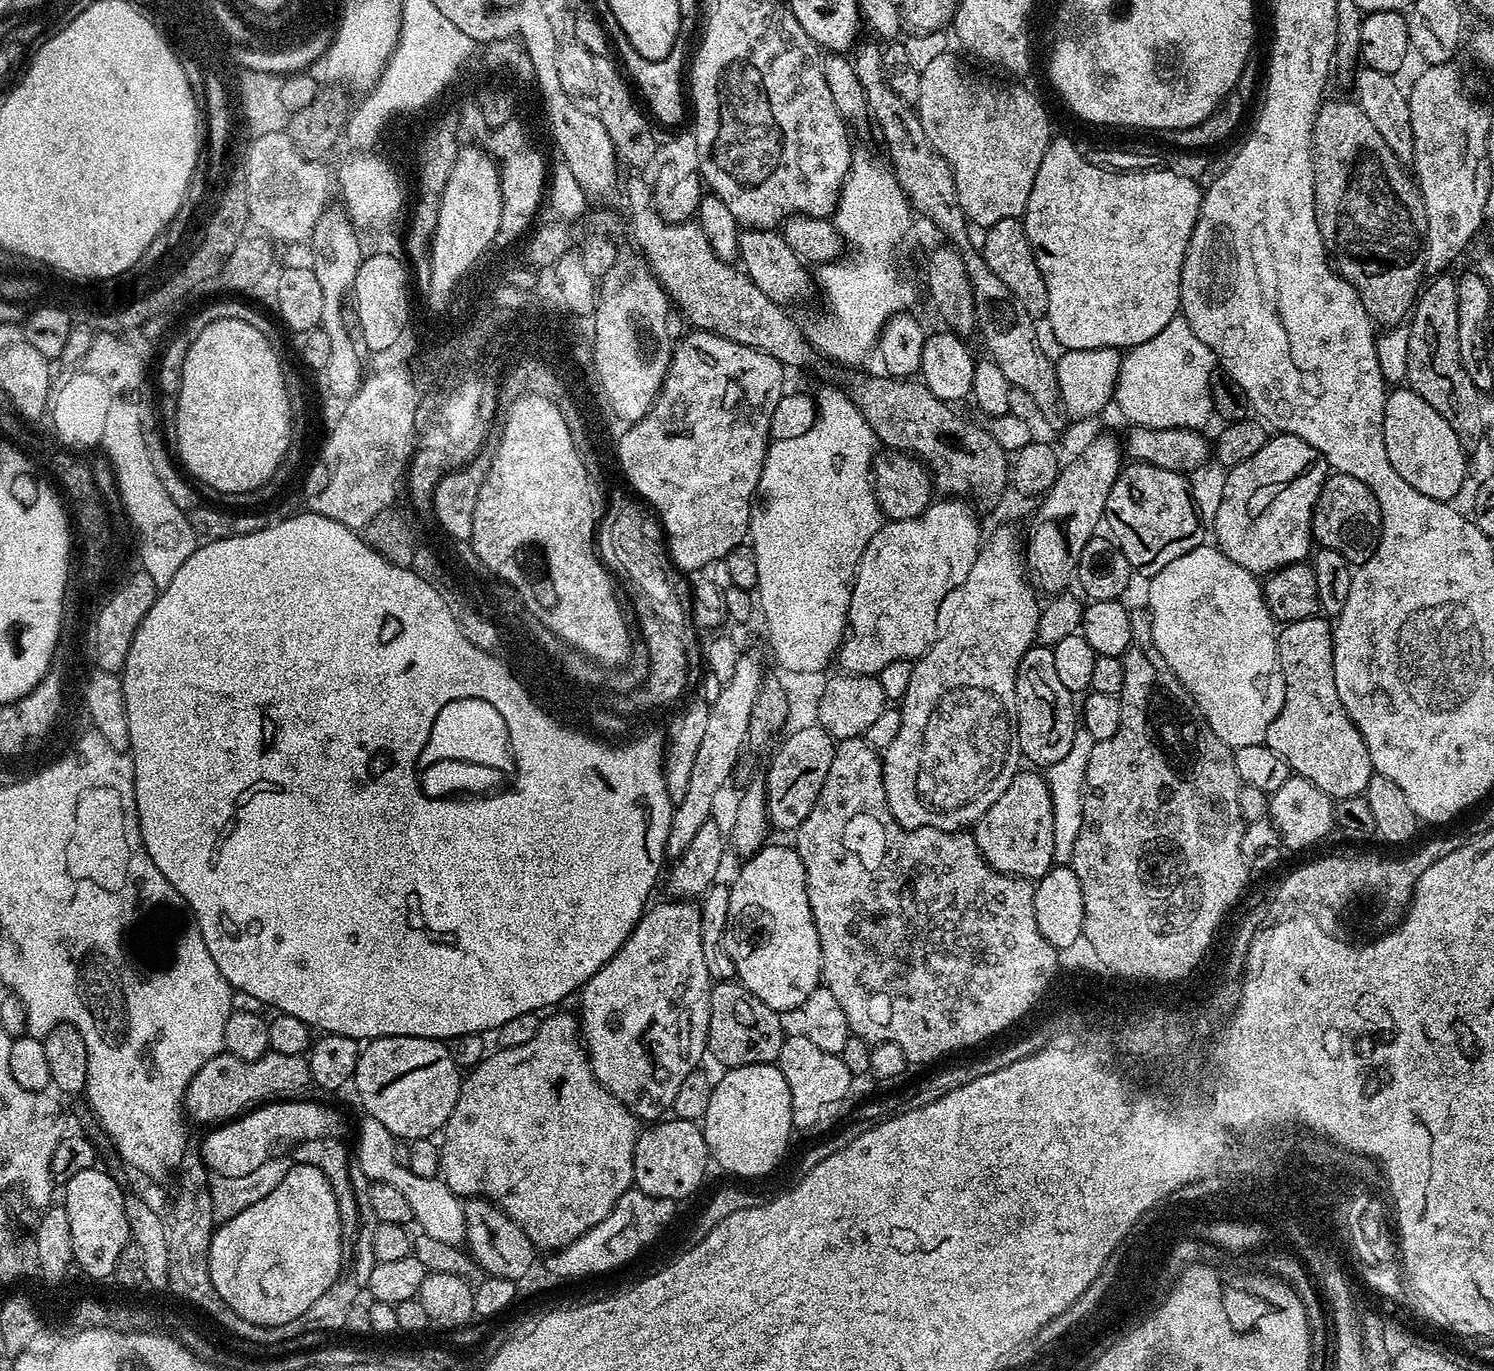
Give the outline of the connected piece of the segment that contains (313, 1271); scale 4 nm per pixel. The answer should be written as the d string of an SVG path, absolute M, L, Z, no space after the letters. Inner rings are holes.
M293 1163L284 1177L275 1181L274 1190L242 1213L234 1214L213 1231L208 1246L210 1282L222 1302L251 1323L276 1327L304 1314L332 1284L342 1276L340 1263L345 1263L338 1202L326 1174L309 1164Z

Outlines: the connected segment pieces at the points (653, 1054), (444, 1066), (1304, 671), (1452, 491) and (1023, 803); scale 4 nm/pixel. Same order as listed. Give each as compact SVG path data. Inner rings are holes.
M684 898L668 903L672 904L660 904L657 908L655 906L649 907L634 926L632 933L626 938L626 942L616 951L614 958L610 958L610 962L603 964L584 983L584 987L579 989L578 992L578 996L580 996L578 1023L582 1033L582 1043L588 1053L588 1060L592 1064L592 1069L598 1078L598 1082L606 1090L610 1090L610 1094L614 1094L614 1098L622 1101L637 1118L641 1121L646 1120L644 1122L655 1121L657 1118L663 1117L671 1109L672 1103L674 1102L674 1094L678 1094L678 1086L682 1086L682 1082L686 1078L686 1074L690 1074L690 1070L700 1067L702 1061L705 1059L708 1046L710 994L712 993L714 981L710 970L706 970L706 958L702 958L702 922L700 921L700 909L695 903L689 902Z
M380 1036L377 1040L367 1041L360 1049L360 1057L358 1058L358 1066L356 1067L354 1077L354 1089L356 1088L357 1094L360 1095L360 1104L364 1107L363 1111L367 1115L378 1118L378 1122L382 1122L382 1126L386 1126L386 1130L390 1130L393 1137L400 1139L401 1136L404 1142L432 1138L443 1129L444 1123L450 1118L450 1114L458 1102L461 1083L461 1069L456 1067L454 1058L450 1058L450 1050L448 1049L447 1043L442 1040L427 1040L424 1036Z
M1319 615L1299 620L1293 624L1284 624L1276 638L1279 675L1284 675L1284 705L1280 713L1272 716L1266 730L1264 743L1274 754L1278 754L1295 775L1306 778L1318 786L1327 796L1336 800L1345 800L1359 796L1368 788L1374 774L1366 742L1338 698L1338 686L1334 686L1334 658L1332 657L1333 625Z
M1407 386L1393 387L1384 398L1382 434L1390 466L1394 466L1414 490L1426 494L1431 500L1455 501L1468 476L1468 460L1464 457L1466 448L1450 428L1450 422L1446 422L1430 402Z
M1021 770L1016 773L1016 777L1002 790L998 802L982 814L982 818L974 825L974 835L976 845L980 853L984 855L984 860L992 868L997 868L1000 872L1006 872L1010 876L1022 876L1033 882L1045 876L1049 868L1053 867L1054 861L1054 806L1050 798L1048 781L1039 771Z

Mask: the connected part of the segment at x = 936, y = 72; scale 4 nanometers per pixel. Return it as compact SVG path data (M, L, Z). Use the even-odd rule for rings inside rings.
M948 50L942 52L919 69L921 90L914 104L918 109L922 130L926 130L926 138L930 138L934 150L946 158L954 174L956 197L964 215L973 225L981 224L981 229L987 230L994 222L1002 222L1002 218L1023 217L1038 166L1042 166L1042 158L1054 139L1052 120L1043 102L1030 89L1020 84L1003 84L1000 80L979 76L951 54Z

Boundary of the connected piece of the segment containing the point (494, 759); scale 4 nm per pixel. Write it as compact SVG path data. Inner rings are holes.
M475 701L452 704L452 707L446 708L441 712L440 720L437 720L435 731L430 732L428 745L416 759L417 773L424 766L446 766L446 762L438 758L468 758L466 764L472 764L472 760L476 760L498 768L508 768L508 752L505 752L504 726L500 716L487 704Z

